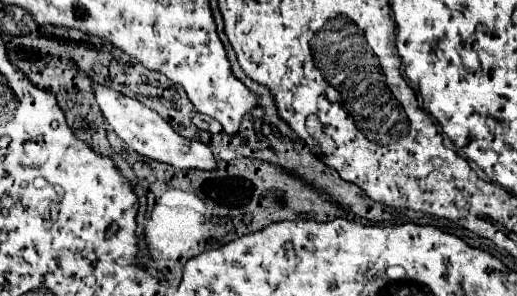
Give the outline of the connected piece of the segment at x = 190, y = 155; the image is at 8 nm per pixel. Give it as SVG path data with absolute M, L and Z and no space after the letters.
M93 85L93 95L101 107L103 117L111 125L111 129L117 133L119 139L123 139L131 149L135 149L139 155L145 155L149 159L169 163L177 169L215 169L215 159L213 153L207 145L201 141L189 141L173 131L173 127L153 109L145 107L137 99L131 99L119 91L113 91L107 85Z

